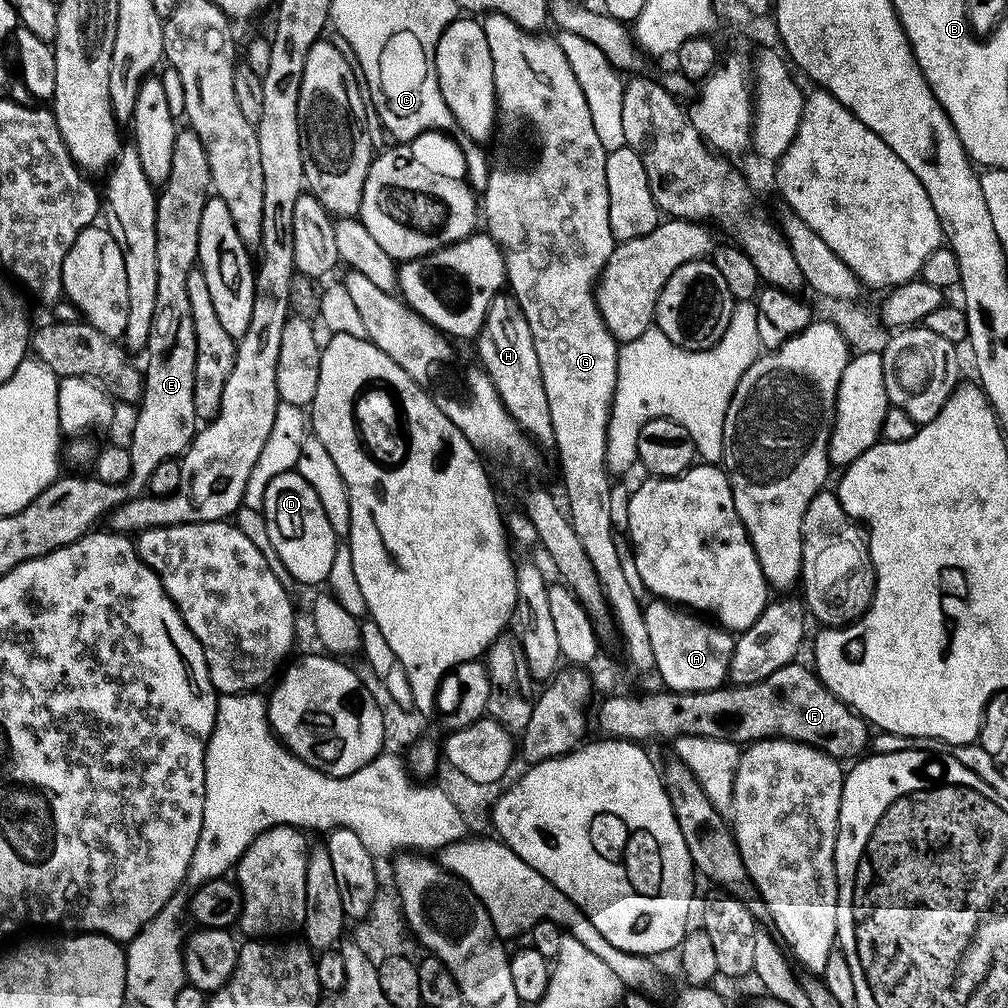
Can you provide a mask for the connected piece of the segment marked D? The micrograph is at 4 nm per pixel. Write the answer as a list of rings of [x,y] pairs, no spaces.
[[[295,470],[278,474],[266,486],[263,516],[268,540],[280,559],[279,567],[284,567],[300,584],[323,585],[334,563],[338,537],[330,526],[318,494],[314,494],[314,487]]]

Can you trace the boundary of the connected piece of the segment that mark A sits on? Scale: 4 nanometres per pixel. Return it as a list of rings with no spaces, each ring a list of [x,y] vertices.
[[[659,598],[649,599],[649,604],[643,605],[646,634],[650,634],[650,646],[654,649],[654,662],[656,663],[655,675],[660,675],[660,680],[665,689],[673,692],[702,692],[714,691],[728,680],[728,667],[732,657],[733,633],[727,628],[695,611],[683,606],[677,606],[669,601]]]

